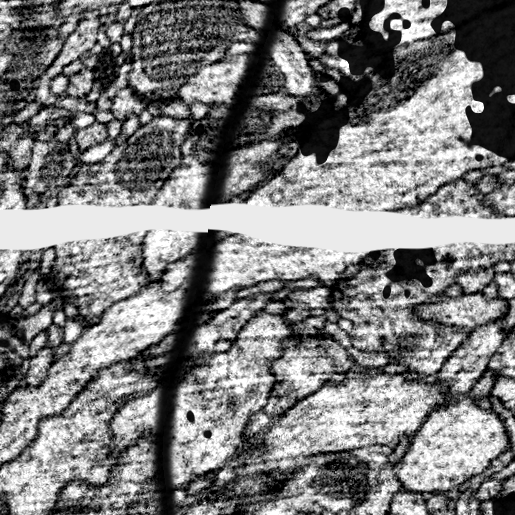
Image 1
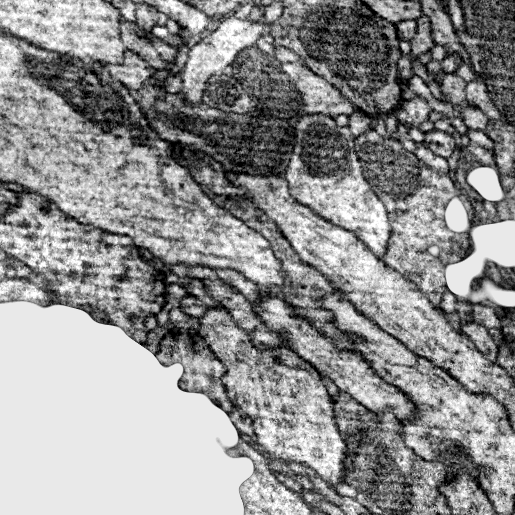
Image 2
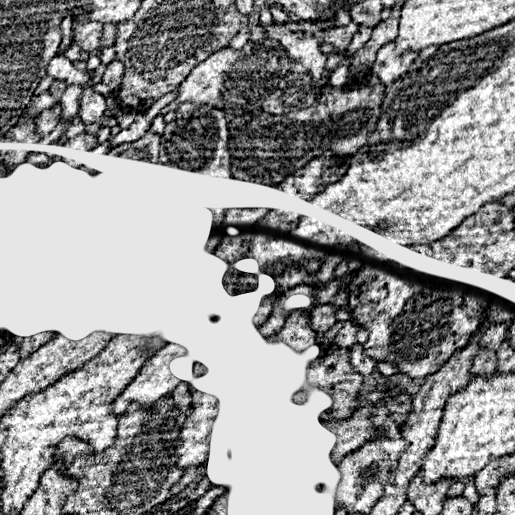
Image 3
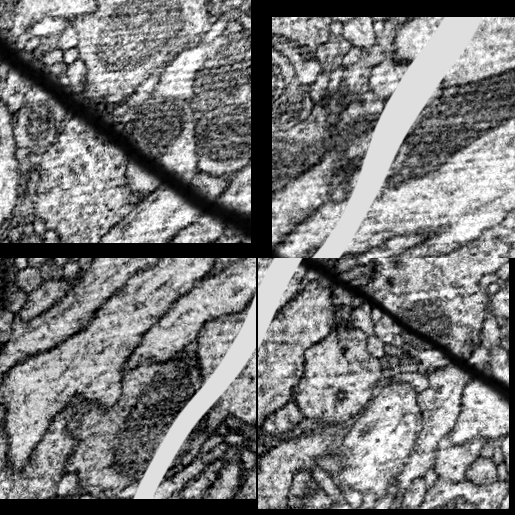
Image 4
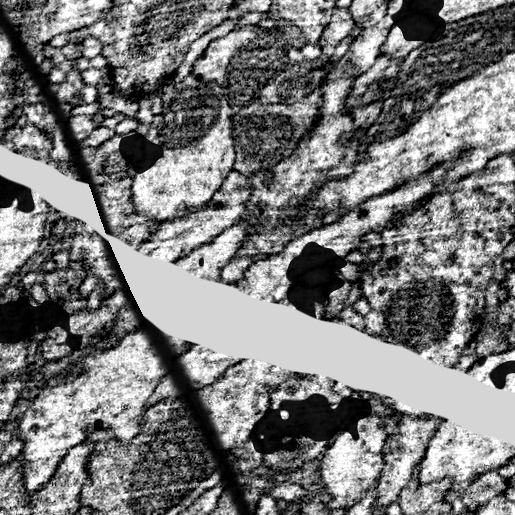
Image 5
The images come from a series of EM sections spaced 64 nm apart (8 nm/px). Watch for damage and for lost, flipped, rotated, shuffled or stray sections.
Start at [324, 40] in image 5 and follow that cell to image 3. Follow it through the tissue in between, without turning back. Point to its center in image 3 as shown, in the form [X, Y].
[340, 38]

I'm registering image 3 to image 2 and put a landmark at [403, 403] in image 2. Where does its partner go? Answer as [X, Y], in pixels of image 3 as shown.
[110, 403]

